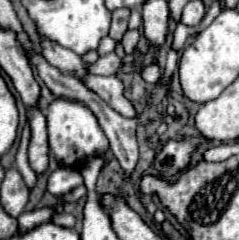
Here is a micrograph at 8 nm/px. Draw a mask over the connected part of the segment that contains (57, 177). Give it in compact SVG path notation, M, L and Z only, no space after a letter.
M58 167L48 177L48 191L58 197L58 195L64 195L64 193L70 193L72 189L76 189L82 183L84 183L84 179L76 169Z

